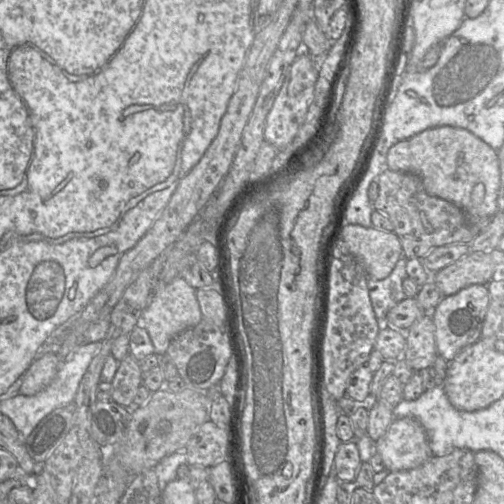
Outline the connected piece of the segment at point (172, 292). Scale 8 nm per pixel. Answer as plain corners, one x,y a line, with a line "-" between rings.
176,277
165,286
160,286
149,299
148,305
143,310
138,325
144,328
155,348
154,353
166,353
170,341
179,333
195,327
202,320
202,313
196,297
196,289
191,287
183,278

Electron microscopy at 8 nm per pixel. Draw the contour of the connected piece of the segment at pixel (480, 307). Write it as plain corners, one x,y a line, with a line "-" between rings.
473,284
454,295
445,296
430,312
435,324
435,343
440,356
452,361
465,347
480,339
483,323
489,306
487,285

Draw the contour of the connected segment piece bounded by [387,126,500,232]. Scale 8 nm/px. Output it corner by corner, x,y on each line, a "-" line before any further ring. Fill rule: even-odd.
450,126
427,129
391,147
387,167
417,174
429,195
460,207
478,232
498,212
500,168
497,151
468,130

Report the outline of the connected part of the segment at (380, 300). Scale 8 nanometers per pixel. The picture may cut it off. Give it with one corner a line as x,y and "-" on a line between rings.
401,257
390,275
383,280
368,277
367,287
375,315
380,322
385,322
387,313
406,298
403,281
408,277
407,260

